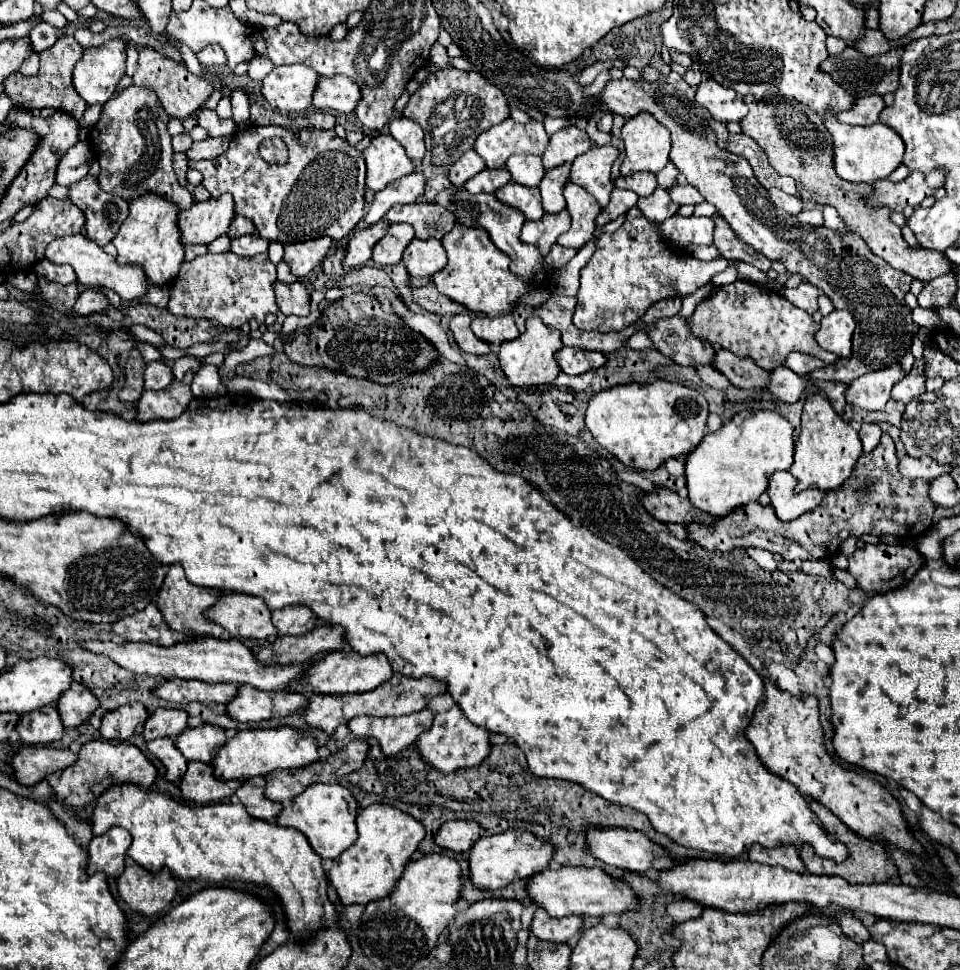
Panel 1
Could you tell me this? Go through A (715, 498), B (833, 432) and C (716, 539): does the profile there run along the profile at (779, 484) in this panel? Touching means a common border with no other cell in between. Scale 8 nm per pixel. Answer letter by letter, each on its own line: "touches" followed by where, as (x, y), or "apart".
A: touches (773, 474)
B: touches (804, 489)
C: touches (800, 515)

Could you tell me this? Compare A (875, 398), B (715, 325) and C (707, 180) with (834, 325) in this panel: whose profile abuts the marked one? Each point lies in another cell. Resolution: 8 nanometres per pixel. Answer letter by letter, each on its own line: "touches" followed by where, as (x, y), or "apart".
A: apart
B: touches (821, 346)
C: touches (852, 333)

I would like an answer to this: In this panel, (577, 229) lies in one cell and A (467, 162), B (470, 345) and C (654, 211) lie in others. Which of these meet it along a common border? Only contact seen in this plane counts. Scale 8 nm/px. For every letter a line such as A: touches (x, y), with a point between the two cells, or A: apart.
A: apart
B: apart
C: apart

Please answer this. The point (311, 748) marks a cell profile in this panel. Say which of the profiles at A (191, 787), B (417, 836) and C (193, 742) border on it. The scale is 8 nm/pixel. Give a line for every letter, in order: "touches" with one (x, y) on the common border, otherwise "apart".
A: touches (220, 777)
B: apart
C: touches (219, 749)

